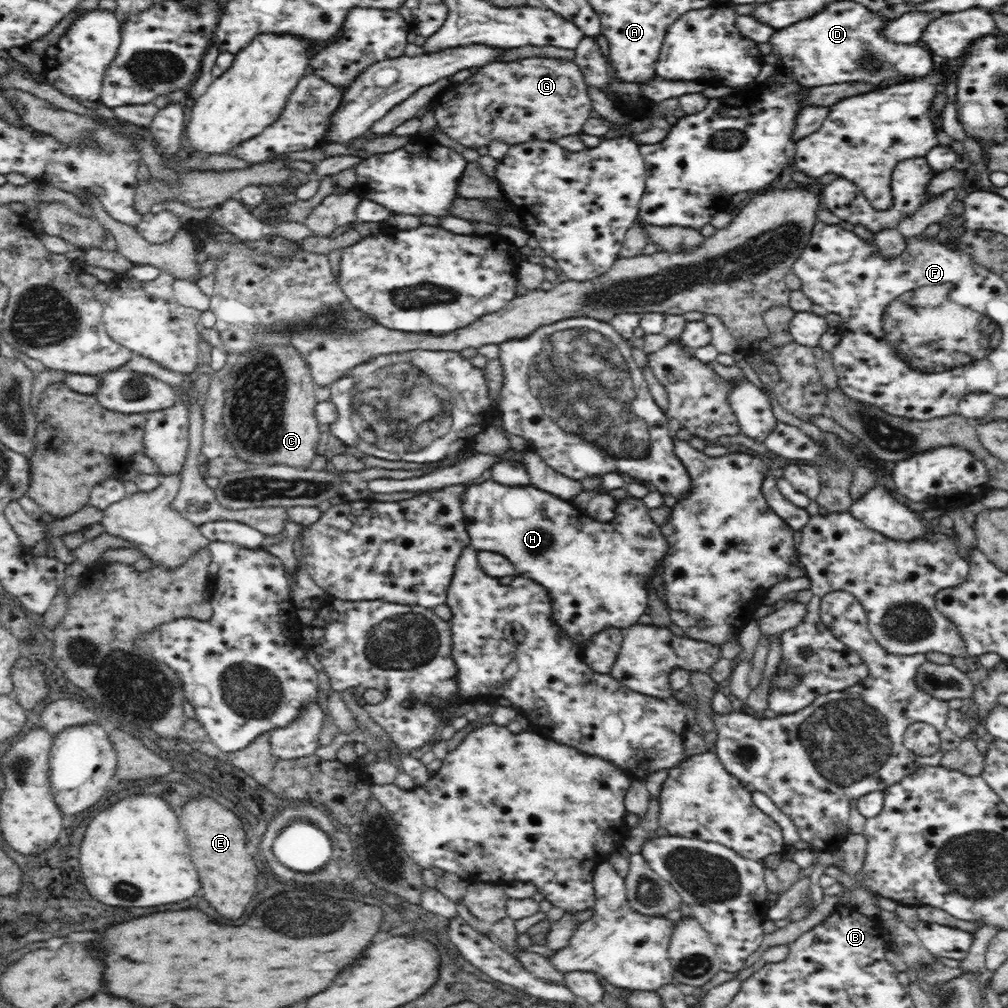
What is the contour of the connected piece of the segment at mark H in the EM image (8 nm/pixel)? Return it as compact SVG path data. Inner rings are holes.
M489 479L480 484L466 486L461 499L466 530L470 537L469 545L478 551L495 552L505 556L515 566L518 575L522 575L526 579L532 579L537 584L542 585L542 587L547 590L551 599L554 623L556 623L556 625L563 630L563 634L574 644L577 644L578 647L584 648L586 642L590 640L590 636L594 636L594 634L598 634L598 632L602 632L606 630L606 628L620 628L623 630L638 625L640 616L645 614L646 608L649 607L648 588L650 588L650 580L652 580L652 576L662 568L662 560L666 558L666 552L668 552L666 539L664 539L664 535L662 535L662 529L652 521L652 518L648 515L649 508L646 507L641 498L631 496L625 501L617 502L615 506L615 517L607 523L594 520L586 512L574 506L571 501L565 501L532 485L509 487Z

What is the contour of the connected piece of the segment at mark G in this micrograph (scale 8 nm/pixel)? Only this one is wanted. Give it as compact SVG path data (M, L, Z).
M547 57L496 61L479 68L470 78L441 92L432 108L440 132L454 142L476 151L488 147L493 141L504 142L510 147L532 140L555 142L564 136L580 134L590 119L593 105L586 86L586 79L575 61Z

